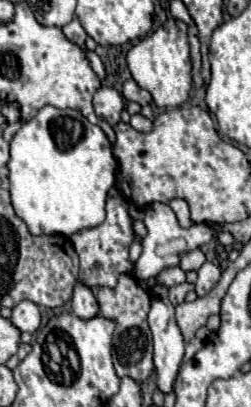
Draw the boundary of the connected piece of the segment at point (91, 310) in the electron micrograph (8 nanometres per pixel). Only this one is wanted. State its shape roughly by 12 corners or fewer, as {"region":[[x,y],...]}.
{"region":[[75,283],[71,309],[79,317],[99,313],[93,291]]}

